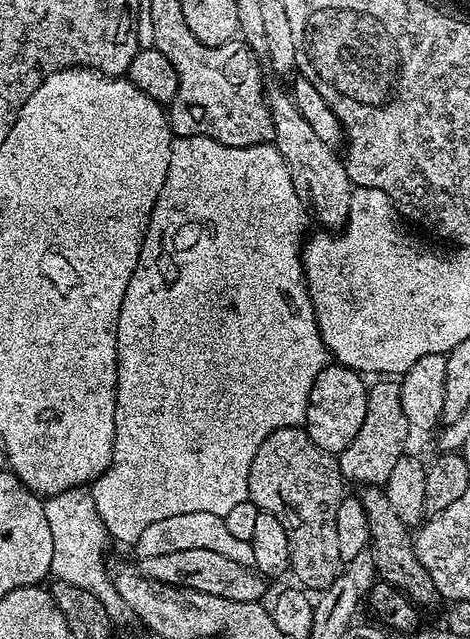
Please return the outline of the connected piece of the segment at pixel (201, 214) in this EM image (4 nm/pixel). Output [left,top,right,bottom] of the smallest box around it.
[91,137,331,543]

